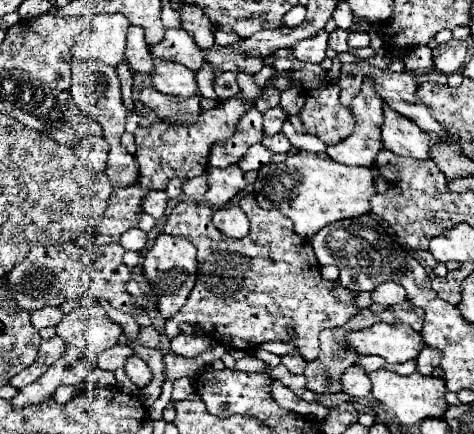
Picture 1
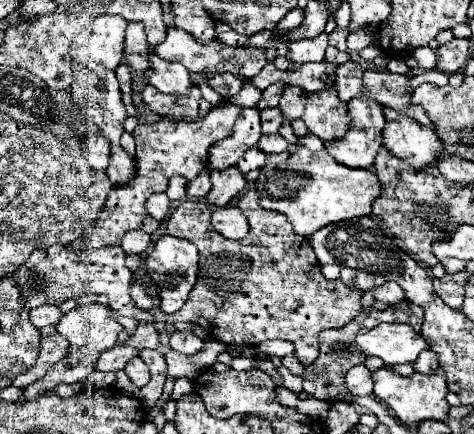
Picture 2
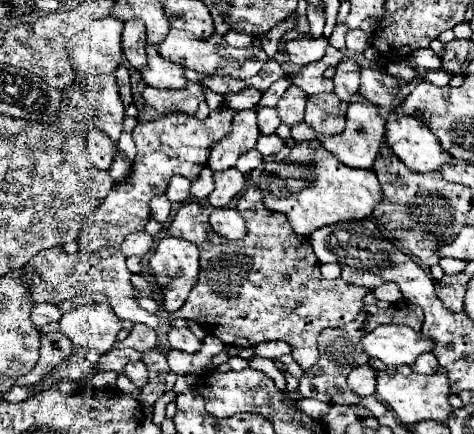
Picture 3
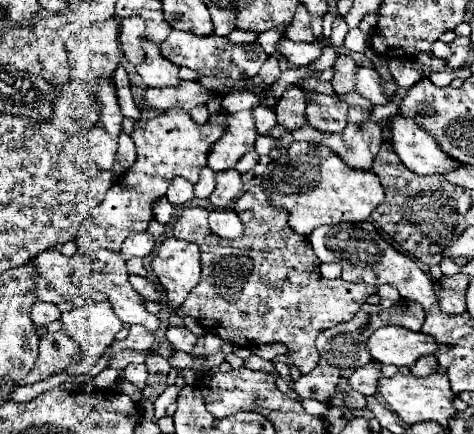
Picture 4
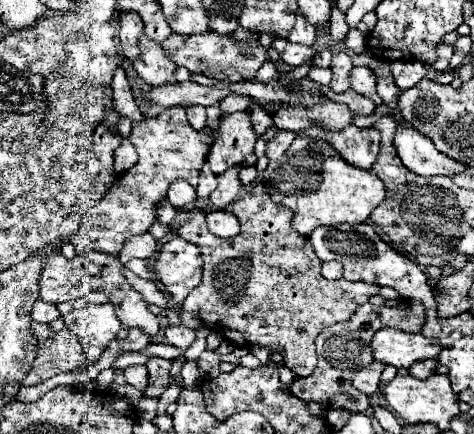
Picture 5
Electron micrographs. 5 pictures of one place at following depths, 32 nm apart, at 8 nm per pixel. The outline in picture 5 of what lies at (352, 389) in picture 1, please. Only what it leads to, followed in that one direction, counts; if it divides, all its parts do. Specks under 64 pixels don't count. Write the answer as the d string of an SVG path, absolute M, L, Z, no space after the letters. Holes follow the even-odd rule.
M374 360L368 368L358 370L358 372L354 374L354 378L352 378L354 388L358 388L360 392L372 396L372 394L378 390L378 380L380 380L380 374L382 374L384 368L386 368L386 364L380 364L380 362Z

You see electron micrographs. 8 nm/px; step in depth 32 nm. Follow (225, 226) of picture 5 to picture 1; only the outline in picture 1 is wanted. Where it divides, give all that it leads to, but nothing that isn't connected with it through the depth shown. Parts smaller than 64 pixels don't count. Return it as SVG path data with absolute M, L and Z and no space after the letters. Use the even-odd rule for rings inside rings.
M238 204L216 208L214 216L212 216L212 222L228 238L244 238L250 232L248 218Z

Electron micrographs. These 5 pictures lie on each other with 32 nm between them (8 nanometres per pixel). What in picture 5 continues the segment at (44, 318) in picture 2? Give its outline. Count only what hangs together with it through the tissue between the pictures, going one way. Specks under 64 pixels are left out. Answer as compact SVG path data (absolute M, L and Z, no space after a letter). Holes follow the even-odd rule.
M36 300L34 306L32 306L32 320L34 322L42 322L42 324L48 324L52 320L60 318L60 312L54 304L48 304L44 300Z

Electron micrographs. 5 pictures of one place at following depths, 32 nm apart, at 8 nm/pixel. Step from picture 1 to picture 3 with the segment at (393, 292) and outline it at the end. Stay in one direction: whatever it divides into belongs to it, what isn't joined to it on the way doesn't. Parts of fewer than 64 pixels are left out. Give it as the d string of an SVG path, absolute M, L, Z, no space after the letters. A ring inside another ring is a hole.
M386 282L386 284L382 284L382 286L376 288L376 298L378 298L378 300L386 300L386 302L390 302L390 304L396 304L398 300L402 300L402 292L398 290L396 284Z

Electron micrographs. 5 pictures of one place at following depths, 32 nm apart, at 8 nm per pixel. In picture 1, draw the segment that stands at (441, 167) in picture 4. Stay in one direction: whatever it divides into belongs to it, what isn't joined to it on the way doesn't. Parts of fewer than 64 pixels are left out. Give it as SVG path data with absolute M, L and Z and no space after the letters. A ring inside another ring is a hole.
M384 104L384 126L382 126L382 144L386 150L414 158L414 160L428 160L432 144L438 142L440 136L432 136L432 132L424 132L418 124L412 124L406 116L392 110Z

